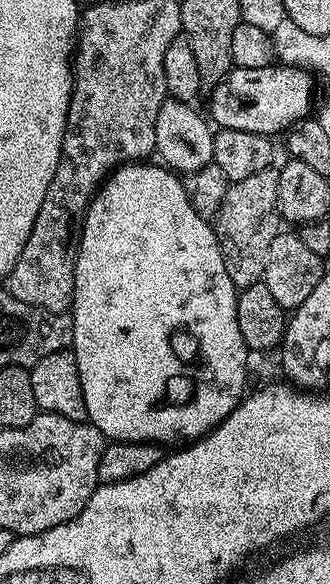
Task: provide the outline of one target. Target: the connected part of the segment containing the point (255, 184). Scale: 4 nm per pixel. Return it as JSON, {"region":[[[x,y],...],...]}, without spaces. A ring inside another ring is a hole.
{"region":[[[269,166],[260,173],[252,173],[252,177],[244,177],[244,181],[230,183],[224,193],[224,201],[213,228],[218,234],[224,269],[228,269],[228,277],[232,277],[235,287],[239,289],[262,282],[272,241],[276,241],[280,234],[277,184],[278,172],[273,166]]]}

